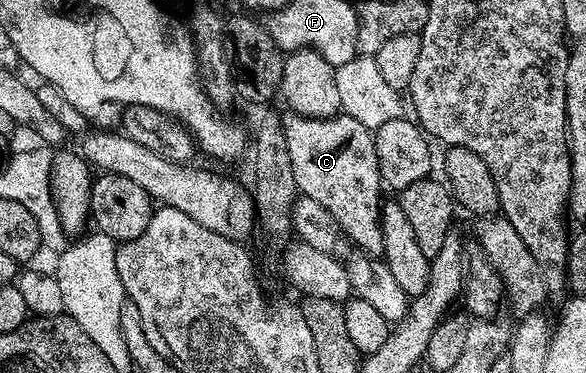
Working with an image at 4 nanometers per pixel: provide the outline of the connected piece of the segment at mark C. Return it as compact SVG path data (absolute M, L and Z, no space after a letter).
M289 115L284 118L284 127L287 151L290 152L298 190L325 207L334 217L344 236L361 248L358 250L369 255L383 254L383 186L373 142L374 130L363 127L359 119L351 119L344 115Z

